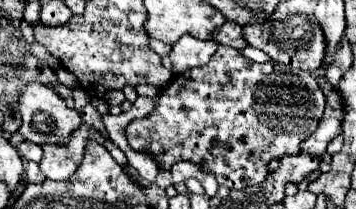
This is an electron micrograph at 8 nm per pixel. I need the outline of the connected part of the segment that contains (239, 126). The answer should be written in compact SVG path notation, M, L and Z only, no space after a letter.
M219 46L207 66L171 78L171 82L159 90L157 100L159 104L149 116L133 120L125 128L129 146L137 152L151 154L165 170L179 160L189 160L203 166L203 170L211 170L217 182L227 188L255 186L267 178L267 164L273 158L299 154L301 144L317 130L325 108L325 96L317 84L317 74L287 70L287 66L275 62L257 64L231 46Z

